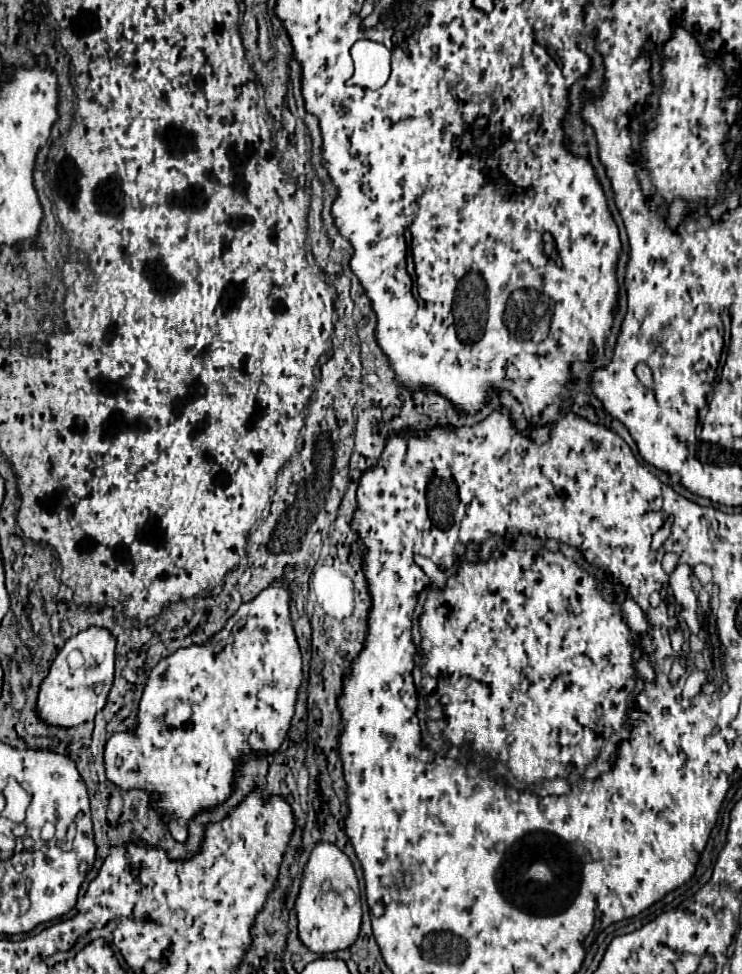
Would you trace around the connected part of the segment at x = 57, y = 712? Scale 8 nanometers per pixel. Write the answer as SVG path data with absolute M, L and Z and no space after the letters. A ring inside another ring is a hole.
M89 627L75 637L67 639L57 657L53 659L47 677L39 685L35 713L49 727L71 729L81 723L93 721L95 713L105 707L107 693L113 685L113 663L115 663L115 639L107 629ZM71 651L79 651L83 655L81 667L71 667L67 663L67 655Z

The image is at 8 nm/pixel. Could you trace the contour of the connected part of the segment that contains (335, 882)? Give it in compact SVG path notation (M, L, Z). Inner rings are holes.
M325 841L313 847L303 871L303 881L301 881L297 901L295 901L295 911L297 911L299 939L313 953L319 953L319 955L335 953L341 949L349 949L357 941L359 929L361 929L359 885L357 885L357 877L355 877L349 857L339 847ZM345 889L351 889L357 897L357 901L349 907L341 897Z

